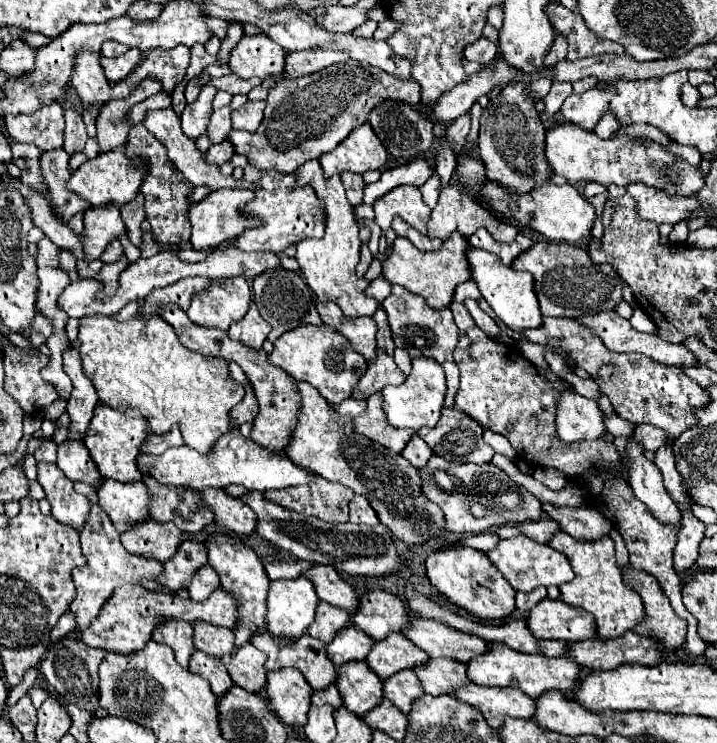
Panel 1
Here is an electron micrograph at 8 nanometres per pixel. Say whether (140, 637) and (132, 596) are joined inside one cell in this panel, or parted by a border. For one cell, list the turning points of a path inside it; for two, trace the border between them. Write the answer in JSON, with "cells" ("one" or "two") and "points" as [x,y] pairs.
{"cells":"one","points":[[137,636]]}

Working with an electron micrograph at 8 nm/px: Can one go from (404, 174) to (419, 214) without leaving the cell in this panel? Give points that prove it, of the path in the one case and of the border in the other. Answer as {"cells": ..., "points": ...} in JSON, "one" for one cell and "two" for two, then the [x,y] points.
{"cells":"two","points":[[372,205],[377,199],[386,195],[395,187],[406,184],[419,187]]}

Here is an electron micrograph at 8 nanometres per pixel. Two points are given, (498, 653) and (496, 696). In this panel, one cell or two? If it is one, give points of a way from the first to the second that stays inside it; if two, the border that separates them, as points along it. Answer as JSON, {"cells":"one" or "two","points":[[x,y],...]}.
{"cells":"two","points":[[470,682],[489,687],[514,687],[520,689],[534,700]]}

